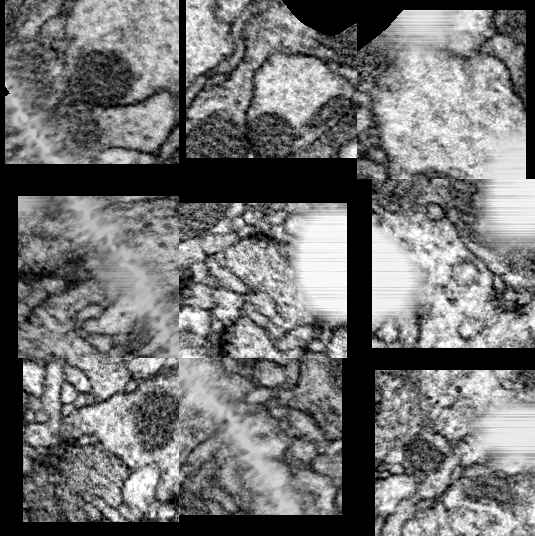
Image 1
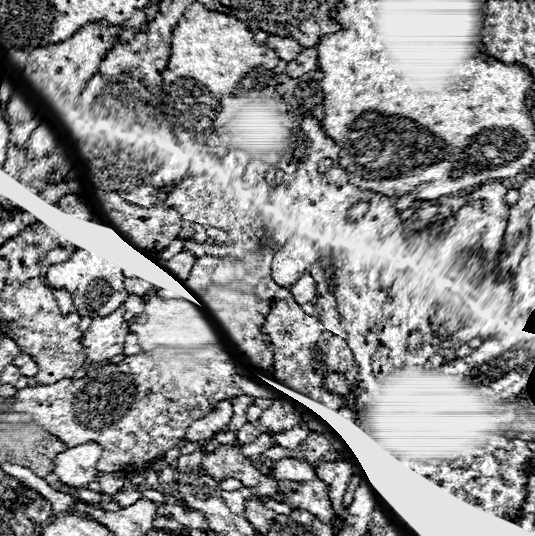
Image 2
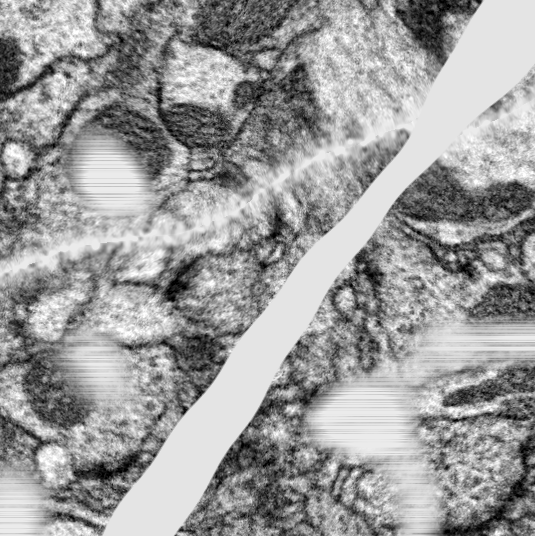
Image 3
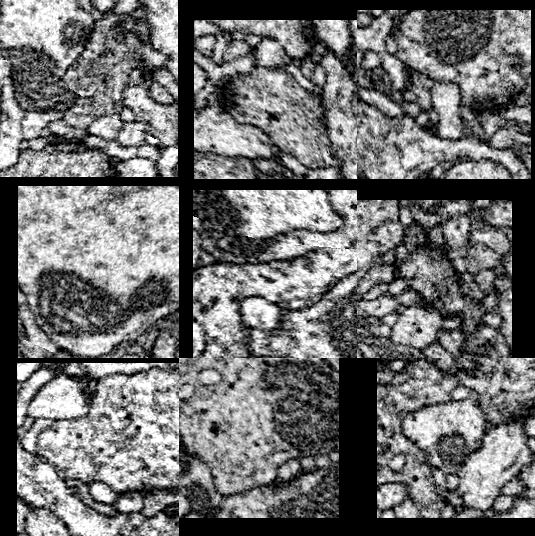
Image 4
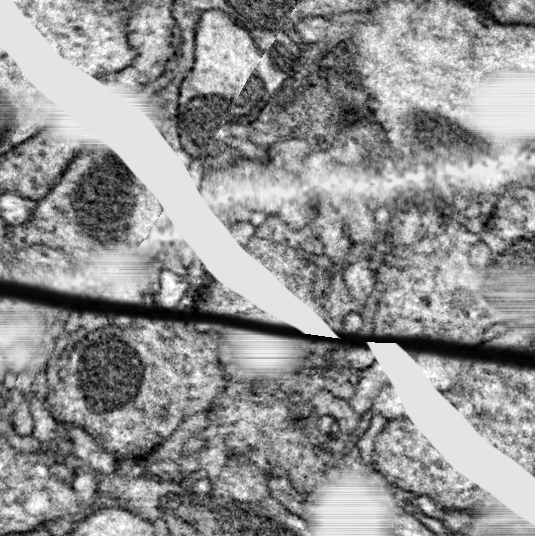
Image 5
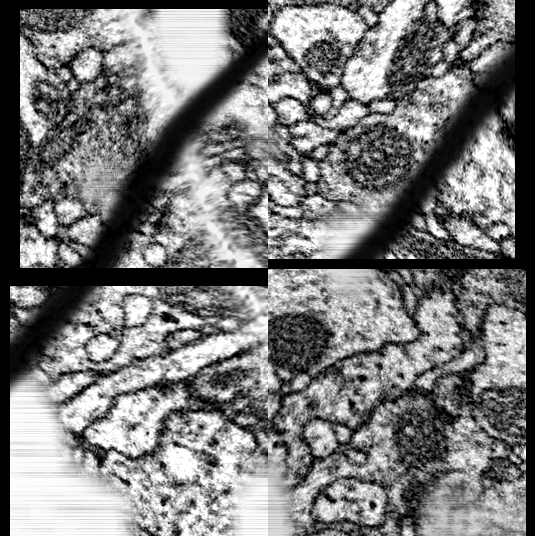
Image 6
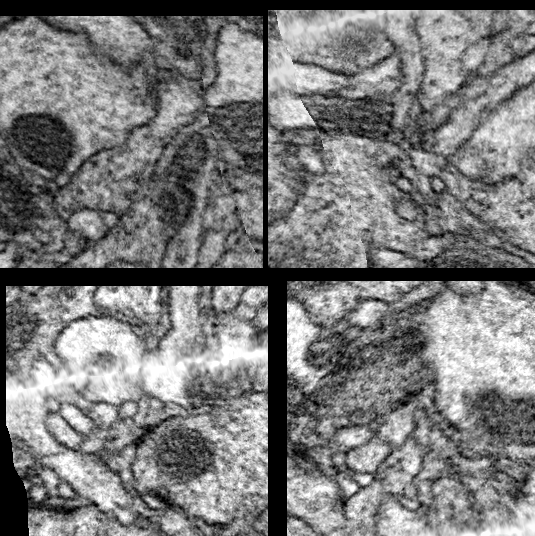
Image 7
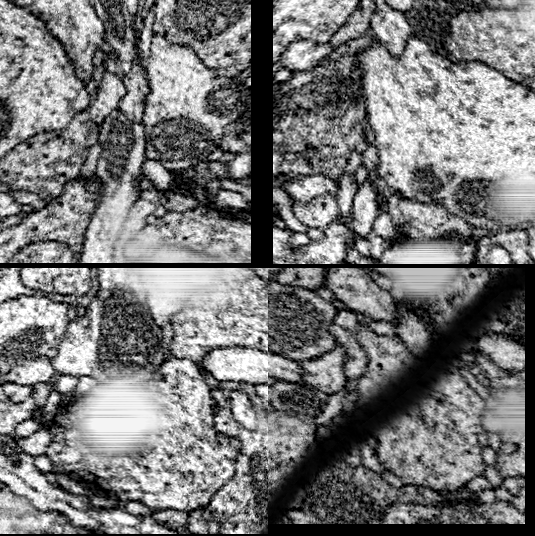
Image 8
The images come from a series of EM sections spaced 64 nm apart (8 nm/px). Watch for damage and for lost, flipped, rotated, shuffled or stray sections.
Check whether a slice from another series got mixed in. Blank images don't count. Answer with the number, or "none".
none

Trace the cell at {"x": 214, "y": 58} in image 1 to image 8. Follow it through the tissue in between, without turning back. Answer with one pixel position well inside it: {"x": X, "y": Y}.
{"x": 8, "y": 81}

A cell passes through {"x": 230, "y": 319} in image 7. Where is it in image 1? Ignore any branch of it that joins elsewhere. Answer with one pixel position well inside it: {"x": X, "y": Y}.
{"x": 188, "y": 323}

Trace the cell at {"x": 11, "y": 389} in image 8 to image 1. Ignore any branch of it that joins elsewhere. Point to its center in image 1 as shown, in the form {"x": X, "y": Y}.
{"x": 74, "y": 376}

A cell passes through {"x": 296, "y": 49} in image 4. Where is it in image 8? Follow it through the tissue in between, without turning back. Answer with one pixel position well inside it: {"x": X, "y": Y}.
{"x": 207, "y": 230}

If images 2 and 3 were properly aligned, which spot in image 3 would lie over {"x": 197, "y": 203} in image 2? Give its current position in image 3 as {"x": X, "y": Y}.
{"x": 200, "y": 204}

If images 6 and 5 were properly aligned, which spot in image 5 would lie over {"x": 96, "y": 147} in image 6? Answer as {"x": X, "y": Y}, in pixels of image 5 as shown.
{"x": 328, "y": 96}

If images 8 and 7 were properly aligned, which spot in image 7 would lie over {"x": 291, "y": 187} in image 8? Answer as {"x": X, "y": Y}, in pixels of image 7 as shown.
{"x": 348, "y": 437}

